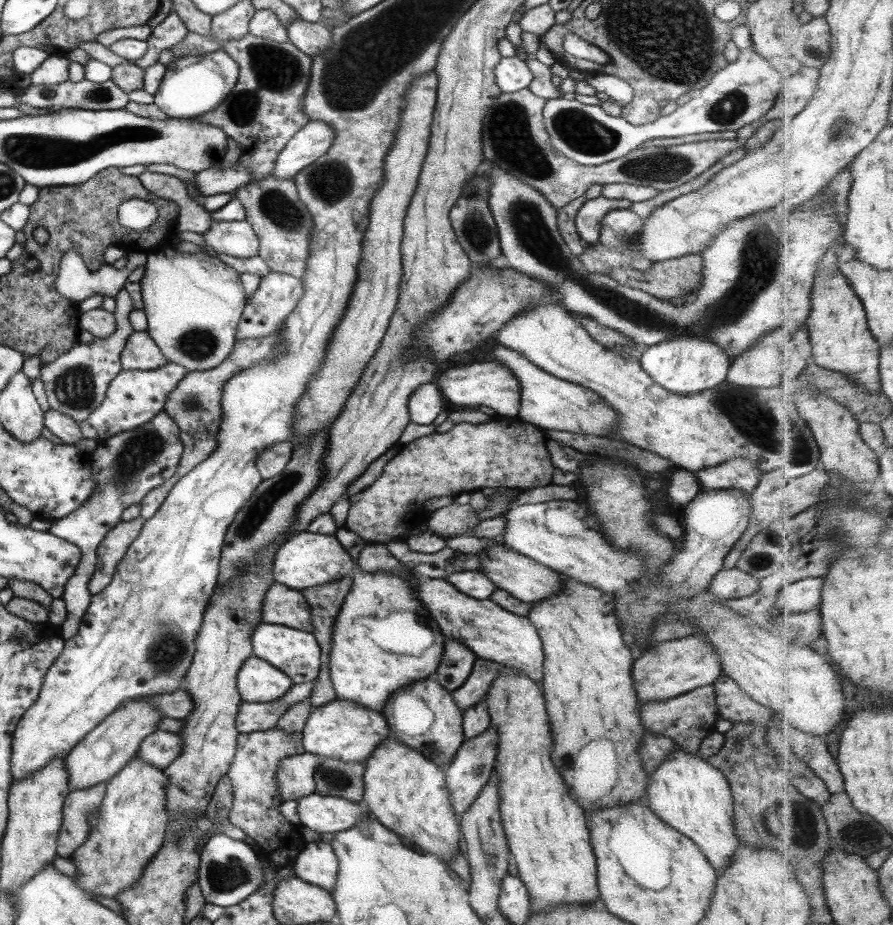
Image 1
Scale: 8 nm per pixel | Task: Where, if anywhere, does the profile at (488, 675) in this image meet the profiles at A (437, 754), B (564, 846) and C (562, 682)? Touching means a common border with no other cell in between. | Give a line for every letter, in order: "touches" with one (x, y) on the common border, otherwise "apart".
A: touches (454, 702)
B: touches (491, 682)
C: apart

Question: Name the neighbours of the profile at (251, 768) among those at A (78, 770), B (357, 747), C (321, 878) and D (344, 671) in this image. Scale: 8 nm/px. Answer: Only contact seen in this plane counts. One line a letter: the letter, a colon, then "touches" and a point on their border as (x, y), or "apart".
A: apart
B: touches (301, 742)
C: touches (297, 854)
D: apart

